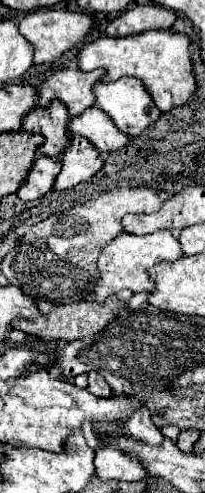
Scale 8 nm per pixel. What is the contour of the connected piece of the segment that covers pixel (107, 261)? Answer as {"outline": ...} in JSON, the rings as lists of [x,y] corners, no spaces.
{"outline":[[[168,229],[150,233],[150,235],[144,235],[144,237],[138,237],[138,235],[132,235],[132,233],[118,235],[118,239],[110,241],[102,249],[102,255],[98,257],[98,269],[102,273],[102,281],[96,285],[96,291],[94,291],[96,293],[96,301],[104,303],[106,297],[118,293],[120,289],[130,289],[134,293],[136,291],[152,293],[156,283],[148,275],[148,269],[154,267],[156,263],[162,263],[162,261],[176,261],[182,255],[184,253],[182,253],[178,237],[172,231],[168,231]]]}

